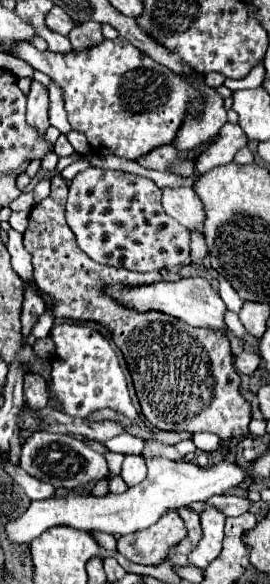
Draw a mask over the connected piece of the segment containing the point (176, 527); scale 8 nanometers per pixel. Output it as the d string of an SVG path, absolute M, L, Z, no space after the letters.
M168 511L152 527L120 537L118 553L122 553L132 563L156 565L162 563L168 555L168 549L180 543L184 537L186 537L186 527L180 513Z

